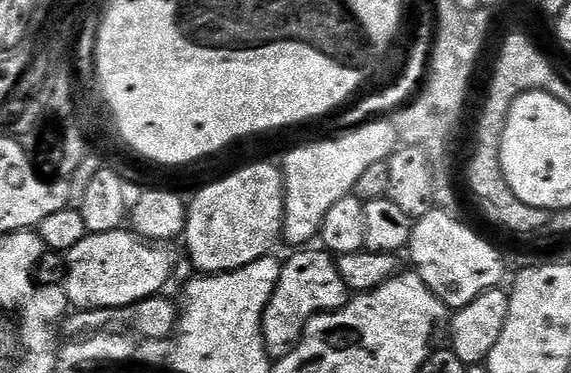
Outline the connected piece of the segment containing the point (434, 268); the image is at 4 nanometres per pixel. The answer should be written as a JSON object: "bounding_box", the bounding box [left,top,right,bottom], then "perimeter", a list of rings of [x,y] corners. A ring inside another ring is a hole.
{"bounding_box":[408,209,504,309],"perimeter":[[[431,209],[427,215],[417,216],[410,235],[408,256],[414,262],[413,270],[428,285],[428,289],[448,309],[457,309],[476,301],[480,293],[499,286],[503,281],[504,255],[498,252],[482,235],[477,235],[466,223],[461,223],[449,210]]]}

